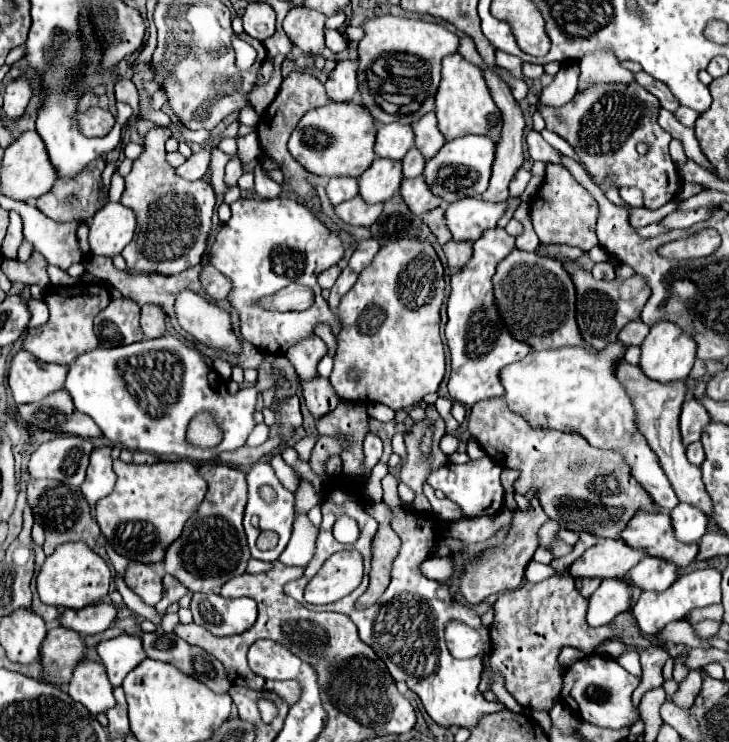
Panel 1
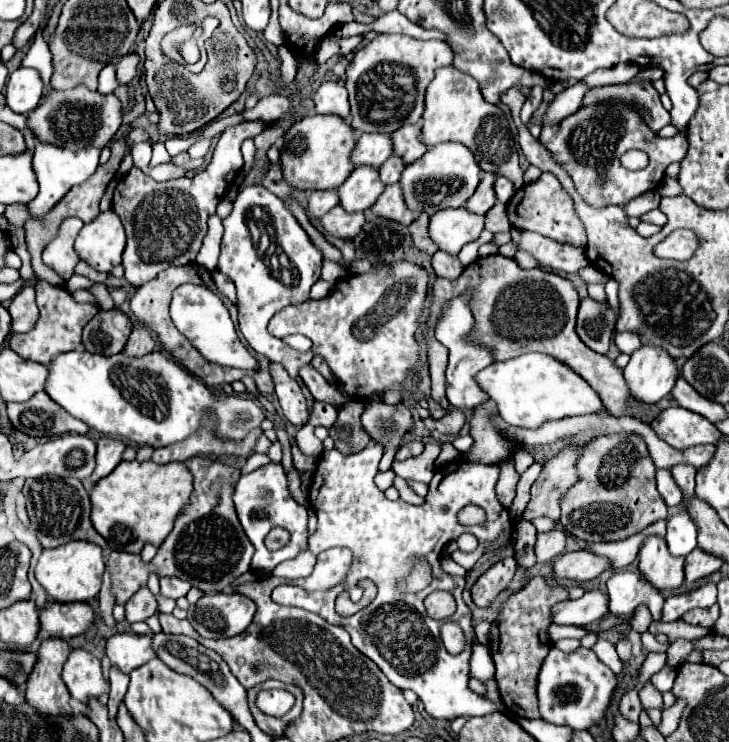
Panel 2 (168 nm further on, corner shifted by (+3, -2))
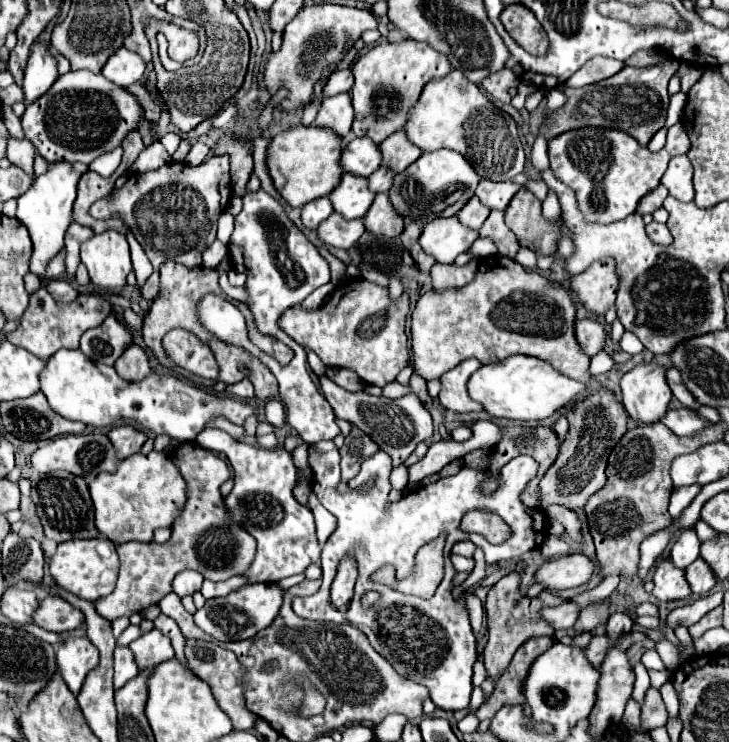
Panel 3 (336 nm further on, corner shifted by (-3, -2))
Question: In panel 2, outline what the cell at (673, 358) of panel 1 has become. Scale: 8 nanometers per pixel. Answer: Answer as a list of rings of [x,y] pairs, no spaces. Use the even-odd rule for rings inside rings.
[[[644,344],[630,356],[624,378],[638,402],[656,404],[674,388],[680,378],[680,368],[666,350]]]

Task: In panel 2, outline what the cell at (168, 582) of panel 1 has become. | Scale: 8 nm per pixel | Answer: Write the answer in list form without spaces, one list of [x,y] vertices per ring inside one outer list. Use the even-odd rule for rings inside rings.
[[[160,578],[160,594],[164,598],[180,598],[180,596],[186,596],[186,592],[190,590],[188,582],[180,580],[180,578]]]

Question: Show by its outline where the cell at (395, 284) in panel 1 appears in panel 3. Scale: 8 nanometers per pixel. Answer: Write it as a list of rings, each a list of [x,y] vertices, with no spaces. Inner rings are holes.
[[[348,280],[346,284],[338,286],[330,300],[318,310],[302,310],[300,306],[286,310],[284,318],[280,318],[280,326],[296,340],[304,342],[310,350],[314,350],[326,366],[332,368],[348,368],[354,370],[366,384],[372,386],[386,386],[396,380],[398,372],[410,360],[408,336],[406,336],[406,314],[410,310],[408,296],[402,296],[396,304],[390,302],[388,290],[380,290],[380,286],[368,280]]]

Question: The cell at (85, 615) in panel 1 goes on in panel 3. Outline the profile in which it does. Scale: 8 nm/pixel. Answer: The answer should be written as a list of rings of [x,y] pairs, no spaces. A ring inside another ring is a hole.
[[[46,596],[44,600],[40,600],[32,620],[40,628],[56,632],[56,634],[74,630],[76,626],[80,626],[84,622],[82,614],[60,596]]]

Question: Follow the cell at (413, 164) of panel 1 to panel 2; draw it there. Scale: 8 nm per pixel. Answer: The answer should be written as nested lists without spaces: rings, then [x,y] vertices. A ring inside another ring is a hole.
[[[392,156],[388,158],[388,162],[384,162],[384,166],[380,166],[380,180],[384,184],[396,184],[404,172],[406,164],[400,156]]]

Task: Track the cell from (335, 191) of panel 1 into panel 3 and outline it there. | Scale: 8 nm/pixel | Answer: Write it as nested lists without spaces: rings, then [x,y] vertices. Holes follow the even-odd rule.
[[[324,196],[324,198],[318,198],[318,200],[312,200],[310,204],[306,204],[302,208],[302,224],[308,228],[308,230],[316,230],[318,224],[328,218],[332,214],[332,206],[330,206],[330,200]]]

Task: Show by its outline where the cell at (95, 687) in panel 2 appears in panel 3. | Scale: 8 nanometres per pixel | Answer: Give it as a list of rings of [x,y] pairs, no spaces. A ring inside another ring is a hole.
[[[68,638],[56,650],[56,664],[70,692],[78,694],[86,674],[98,666],[98,648],[88,638]]]

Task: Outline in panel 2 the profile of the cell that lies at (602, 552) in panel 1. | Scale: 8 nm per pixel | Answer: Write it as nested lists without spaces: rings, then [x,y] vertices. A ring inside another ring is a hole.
[[[578,550],[554,560],[554,574],[560,578],[574,580],[594,580],[606,570],[610,570],[610,560],[606,556],[596,556],[588,550]]]

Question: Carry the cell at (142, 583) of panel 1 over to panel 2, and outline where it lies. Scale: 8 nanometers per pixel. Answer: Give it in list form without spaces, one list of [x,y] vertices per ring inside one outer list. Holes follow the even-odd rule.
[[[142,586],[128,602],[126,602],[126,620],[128,622],[140,622],[146,620],[148,616],[152,616],[158,610],[156,598],[154,594]]]

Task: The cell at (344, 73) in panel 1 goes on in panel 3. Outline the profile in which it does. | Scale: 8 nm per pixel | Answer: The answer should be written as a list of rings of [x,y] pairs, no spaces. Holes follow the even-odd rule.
[[[344,92],[344,94],[336,94],[332,98],[322,100],[322,106],[314,120],[314,126],[332,130],[336,136],[344,138],[344,136],[348,136],[352,122],[354,122],[352,100],[350,100],[350,94]]]

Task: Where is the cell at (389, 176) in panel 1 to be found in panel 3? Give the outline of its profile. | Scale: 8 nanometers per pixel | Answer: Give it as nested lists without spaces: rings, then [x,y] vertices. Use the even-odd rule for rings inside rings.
[[[344,174],[342,182],[330,192],[330,202],[334,212],[338,212],[346,220],[362,218],[374,200],[366,186],[366,178],[354,178],[352,174]]]

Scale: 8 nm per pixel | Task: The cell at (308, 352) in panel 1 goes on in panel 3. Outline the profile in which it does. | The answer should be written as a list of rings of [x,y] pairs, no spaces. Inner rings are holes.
[[[326,376],[320,378],[320,388],[326,400],[332,404],[336,418],[344,418],[350,424],[358,426],[364,434],[368,434],[380,446],[380,450],[384,450],[392,458],[394,466],[402,464],[410,456],[410,452],[416,448],[416,444],[432,436],[432,430],[434,430],[432,416],[414,394],[406,394],[398,400],[390,400],[384,396],[382,398],[370,396],[366,392],[348,392]]]

